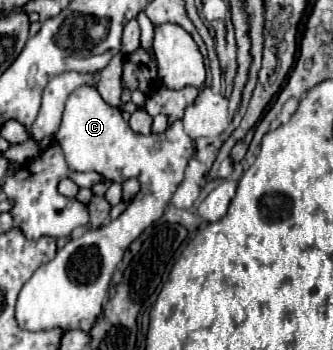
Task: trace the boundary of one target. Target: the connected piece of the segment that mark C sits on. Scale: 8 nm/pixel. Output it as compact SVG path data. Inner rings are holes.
M83 85L75 89L63 111L63 121L55 133L55 141L65 151L67 165L73 171L95 171L109 181L123 183L135 177L141 183L141 191L133 203L115 219L107 221L99 229L87 229L81 237L71 239L53 261L41 265L35 275L23 285L17 299L17 323L27 331L41 331L63 327L89 331L97 317L103 313L103 303L117 265L121 263L129 245L155 223L179 183L183 181L187 163L195 157L195 143L181 129L181 121L173 121L163 133L141 135L131 131L129 123L121 117L119 107L107 105L95 87Z

